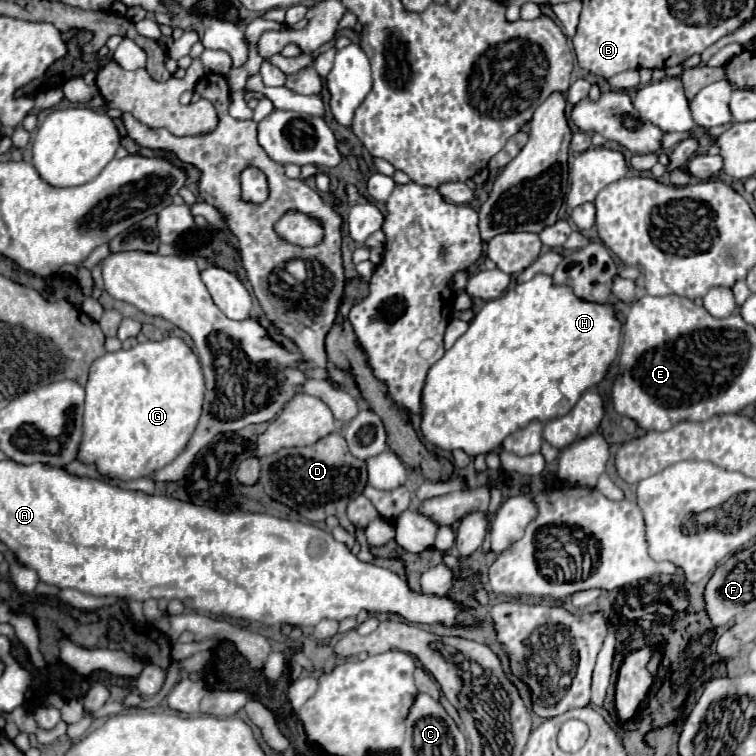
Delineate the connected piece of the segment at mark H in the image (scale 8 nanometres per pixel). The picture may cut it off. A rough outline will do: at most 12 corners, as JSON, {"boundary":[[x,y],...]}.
{"boundary":[[550,275],[486,301],[428,371],[422,435],[498,451],[618,355],[612,303]]}

